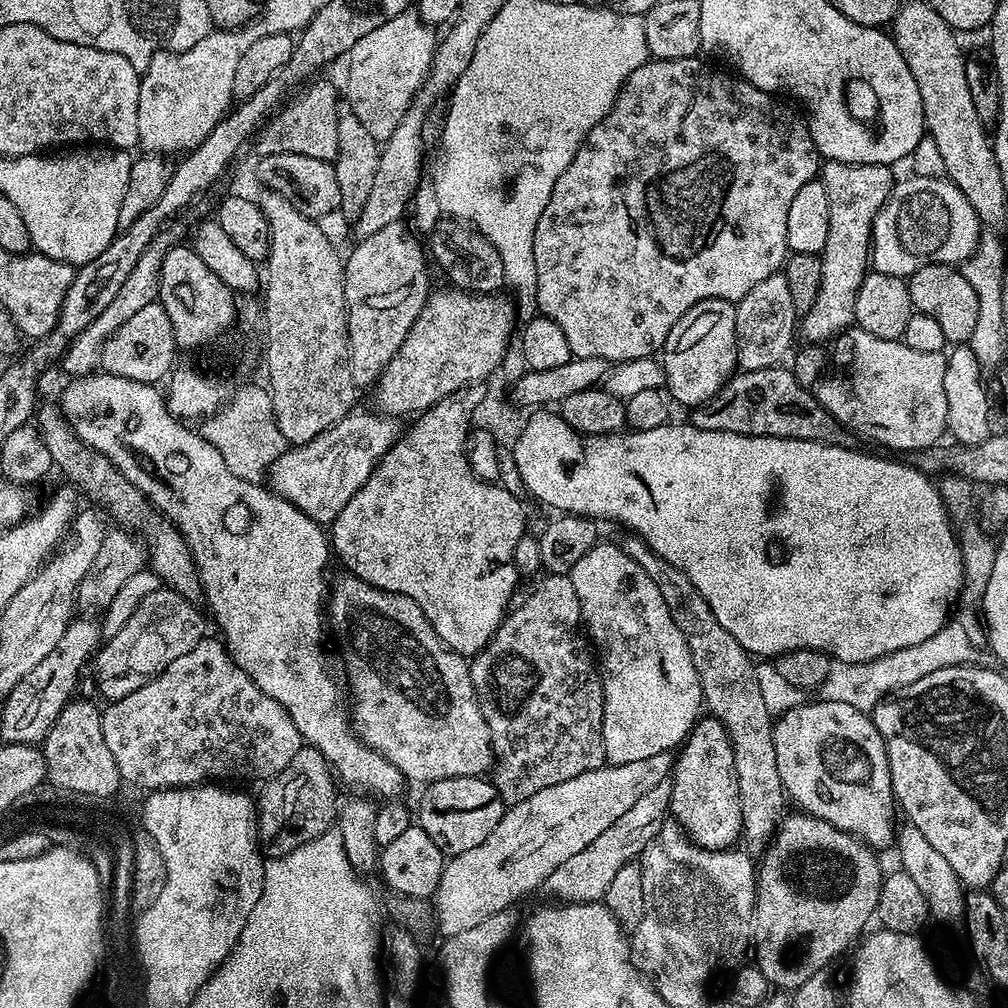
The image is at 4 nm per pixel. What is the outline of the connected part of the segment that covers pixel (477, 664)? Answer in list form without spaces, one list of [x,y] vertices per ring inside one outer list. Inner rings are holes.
[[[548,574],[543,578],[545,580],[542,581],[520,605],[517,603],[515,607],[505,615],[504,620],[498,626],[498,630],[490,638],[488,645],[486,645],[478,655],[471,657],[468,665],[470,678],[474,682],[476,697],[480,703],[482,714],[486,718],[486,726],[490,730],[490,738],[492,739],[494,767],[491,769],[490,779],[498,790],[500,797],[503,798],[505,805],[508,806],[530,798],[530,794],[538,794],[538,790],[546,790],[546,786],[558,786],[558,782],[566,782],[566,778],[578,778],[578,774],[589,772],[595,768],[603,768],[606,764],[604,758],[604,739],[602,738],[604,681],[599,675],[592,676],[592,664],[594,668],[594,660],[593,657],[592,660],[588,657],[589,645],[586,643],[586,636],[582,631],[580,599],[572,585],[571,575]]]

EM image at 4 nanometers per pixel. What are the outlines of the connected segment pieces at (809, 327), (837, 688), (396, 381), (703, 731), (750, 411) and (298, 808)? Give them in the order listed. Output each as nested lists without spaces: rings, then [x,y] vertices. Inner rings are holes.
[[[824,160],[818,178],[826,186],[826,203],[830,206],[830,227],[826,229],[826,246],[819,253],[822,262],[822,282],[814,306],[803,313],[798,328],[808,342],[828,342],[840,335],[855,321],[854,302],[858,286],[870,271],[872,227],[874,218],[892,193],[893,169],[886,164],[851,164]]]
[[[949,622],[942,626],[942,630],[938,630],[938,634],[934,634],[932,638],[926,638],[926,642],[918,646],[906,646],[902,650],[894,650],[870,662],[833,661],[828,676],[818,688],[818,692],[821,699],[845,702],[848,706],[854,706],[856,710],[871,713],[873,706],[889,692],[918,682],[919,679],[936,670],[945,669],[946,666],[979,665],[984,655],[986,656],[985,649],[970,643],[970,637],[967,636],[966,630],[962,630],[959,622]]]
[[[444,286],[441,292],[433,291],[414,326],[410,326],[406,340],[398,346],[398,354],[390,358],[376,379],[375,407],[386,416],[411,417],[454,390],[475,380],[486,381],[506,354],[507,344],[514,336],[512,327],[518,321],[513,301],[502,295],[473,294],[451,286]]]
[[[697,719],[696,725],[688,734],[686,743],[679,749],[674,760],[672,780],[671,815],[687,837],[698,847],[708,849],[731,849],[741,839],[743,826],[742,810],[739,806],[738,774],[734,768],[734,750],[728,731],[720,719]]]
[[[777,366],[762,370],[737,371],[705,404],[697,404],[691,409],[690,423],[702,430],[722,430],[737,432],[743,436],[765,436],[766,438],[786,438],[787,440],[821,440],[823,444],[851,445],[853,433],[841,426],[823,406],[815,395],[804,388],[794,378],[791,367]]]
[[[301,746],[298,754],[290,758],[290,766],[283,768],[261,788],[264,789],[258,795],[256,832],[260,835],[260,846],[265,857],[290,854],[337,823],[338,780],[317,748]]]

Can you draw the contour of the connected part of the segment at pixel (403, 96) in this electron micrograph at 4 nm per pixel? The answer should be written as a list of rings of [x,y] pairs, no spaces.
[[[414,10],[396,15],[356,42],[348,55],[344,100],[375,137],[397,128],[423,87],[435,52],[436,34]]]

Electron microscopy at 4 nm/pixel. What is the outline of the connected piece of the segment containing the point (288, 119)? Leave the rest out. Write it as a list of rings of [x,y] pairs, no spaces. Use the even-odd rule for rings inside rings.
[[[328,80],[314,83],[309,83],[309,88],[289,108],[281,107],[260,128],[254,140],[257,157],[270,154],[306,154],[306,158],[335,161],[338,154],[338,118],[342,96],[339,91],[336,93],[335,86]]]

